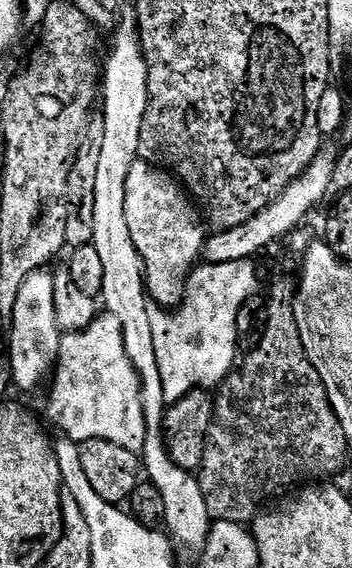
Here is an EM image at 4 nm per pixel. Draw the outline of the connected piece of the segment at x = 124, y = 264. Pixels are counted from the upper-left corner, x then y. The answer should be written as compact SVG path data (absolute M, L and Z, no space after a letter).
M128 18L116 28L112 36L112 53L102 68L102 108L104 104L104 133L98 137L100 154L98 156L98 178L94 185L94 238L91 247L96 248L96 260L104 271L100 280L100 292L104 295L104 304L107 315L118 318L122 326L122 338L126 346L126 354L134 366L140 379L140 394L142 396L142 410L146 418L148 433L142 453L142 468L147 479L158 486L158 494L162 494L166 505L166 518L163 527L167 535L177 545L184 548L203 547L210 531L210 517L206 510L206 498L200 489L200 481L191 471L180 469L171 460L165 444L163 426L166 405L162 394L162 374L158 374L158 354L154 354L154 330L150 330L150 297L145 289L144 266L134 241L130 236L130 229L126 224L125 199L126 180L129 177L130 166L135 164L140 154L140 134L142 122L148 109L148 67L144 61L144 54L140 47L140 34L135 19Z

